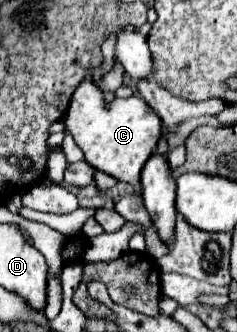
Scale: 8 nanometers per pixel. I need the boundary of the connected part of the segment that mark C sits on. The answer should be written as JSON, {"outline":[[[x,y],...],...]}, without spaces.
{"outline":[[[86,76],[70,100],[64,122],[66,128],[72,132],[76,144],[82,148],[90,166],[116,180],[134,184],[135,193],[141,194],[140,170],[154,152],[158,138],[162,136],[162,122],[138,94],[124,100],[116,98],[112,104],[106,104],[102,92]]]}

